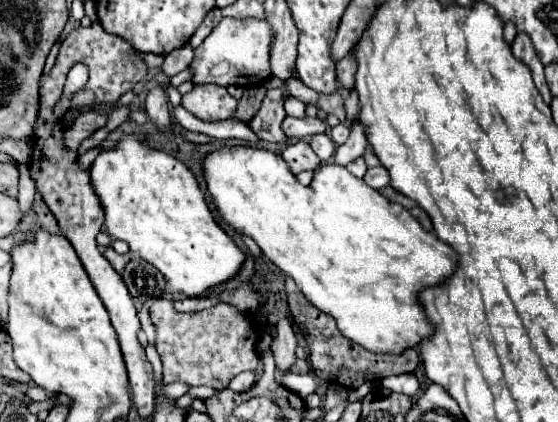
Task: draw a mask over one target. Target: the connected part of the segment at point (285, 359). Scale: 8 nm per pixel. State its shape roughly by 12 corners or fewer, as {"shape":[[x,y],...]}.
{"shape":[[290,319],[276,323],[272,353],[280,373],[296,361],[296,337]]}

